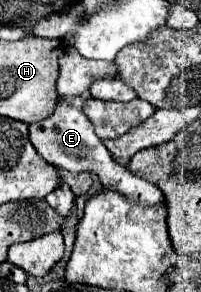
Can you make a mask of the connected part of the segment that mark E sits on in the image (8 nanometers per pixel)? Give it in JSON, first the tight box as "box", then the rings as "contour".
{"box":[38,103,164,207],"contour":[[[60,103],[48,119],[40,121],[40,127],[38,127],[38,153],[50,165],[54,165],[58,169],[66,169],[66,171],[72,171],[72,173],[82,173],[82,171],[96,173],[100,177],[104,189],[110,189],[110,191],[116,191],[116,193],[124,195],[134,205],[152,207],[152,205],[158,205],[158,203],[164,201],[164,195],[162,195],[160,189],[156,189],[156,185],[136,177],[132,171],[128,171],[126,167],[116,163],[112,153],[108,153],[108,149],[104,147],[102,139],[94,133],[92,121],[88,121],[88,117],[82,113],[82,109],[70,107],[68,103]]]}

